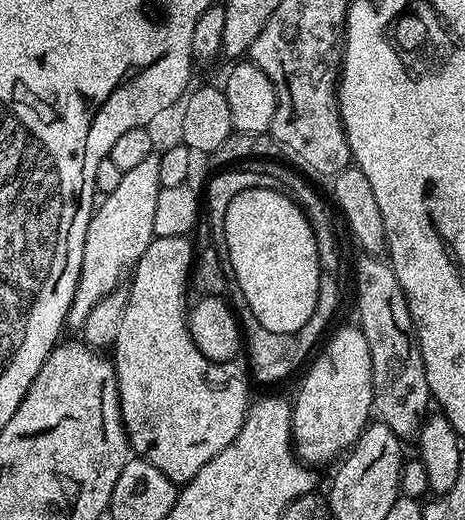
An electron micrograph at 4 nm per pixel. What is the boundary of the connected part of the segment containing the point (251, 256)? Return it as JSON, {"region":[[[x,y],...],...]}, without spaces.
{"region":[[[244,189],[227,206],[225,235],[238,287],[255,304],[257,318],[288,333],[303,329],[315,313],[321,284],[317,237],[304,210],[284,190]]]}

